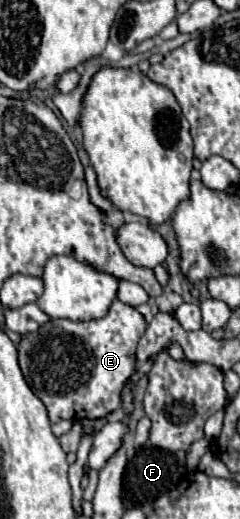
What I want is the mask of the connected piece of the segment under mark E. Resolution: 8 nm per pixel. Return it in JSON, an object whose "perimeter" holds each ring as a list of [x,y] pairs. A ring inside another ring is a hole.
{"perimeter":[[[114,300],[106,316],[88,322],[50,320],[38,332],[24,334],[18,344],[22,374],[32,392],[48,408],[50,420],[104,418],[120,408],[120,392],[134,372],[134,352],[146,330],[144,318],[128,304]],[[50,386],[58,386],[50,390]],[[68,386],[80,386],[72,390]]]}

